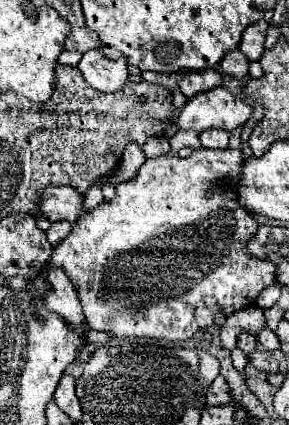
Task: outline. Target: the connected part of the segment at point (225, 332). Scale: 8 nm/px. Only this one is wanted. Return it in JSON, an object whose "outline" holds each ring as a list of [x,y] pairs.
{"outline":[[[231,316],[227,318],[227,322],[225,322],[225,326],[221,328],[221,344],[223,344],[223,348],[227,348],[227,350],[233,350],[235,348],[235,338],[237,338],[237,334],[233,334],[231,332]]]}

